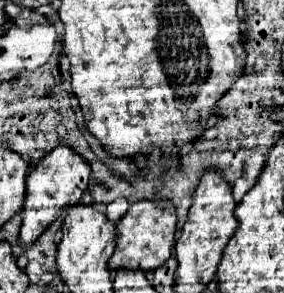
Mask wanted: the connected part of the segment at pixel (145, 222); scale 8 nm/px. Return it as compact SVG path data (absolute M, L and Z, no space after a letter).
M138 200L118 222L118 242L110 258L110 268L126 270L156 270L172 254L176 242L176 212L170 200Z

